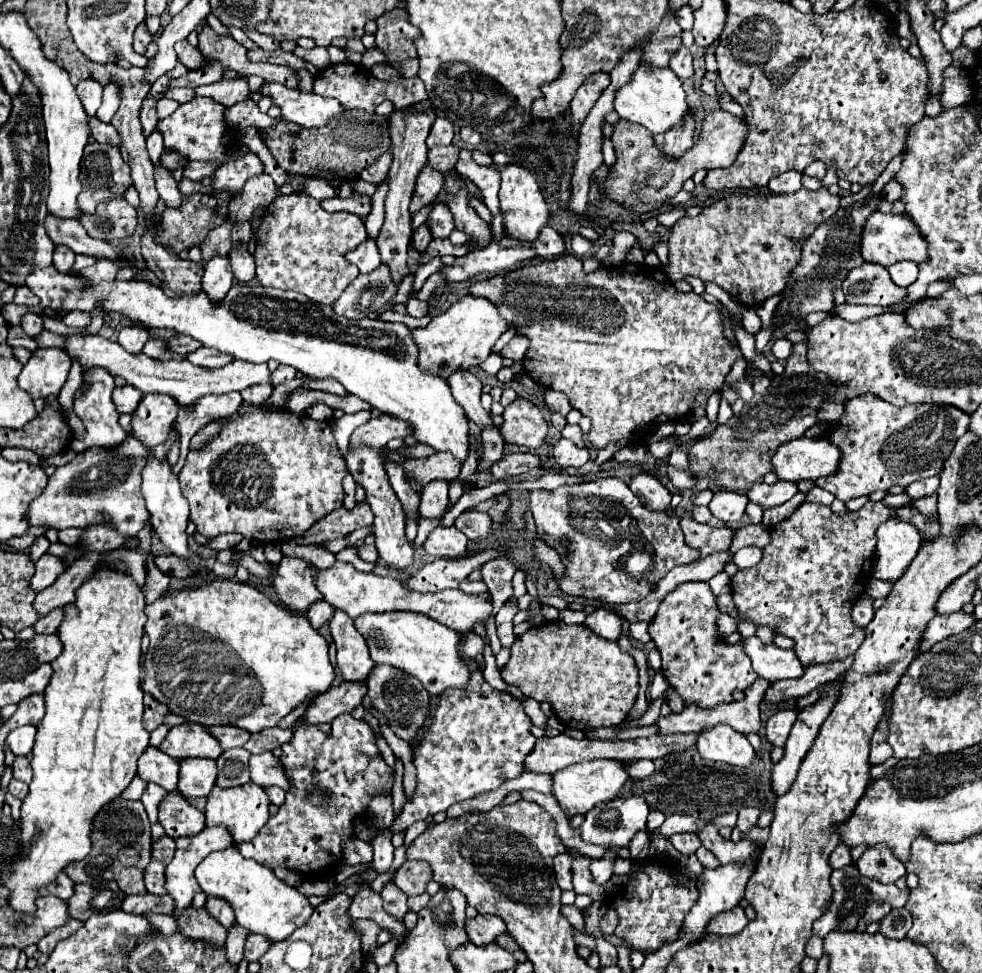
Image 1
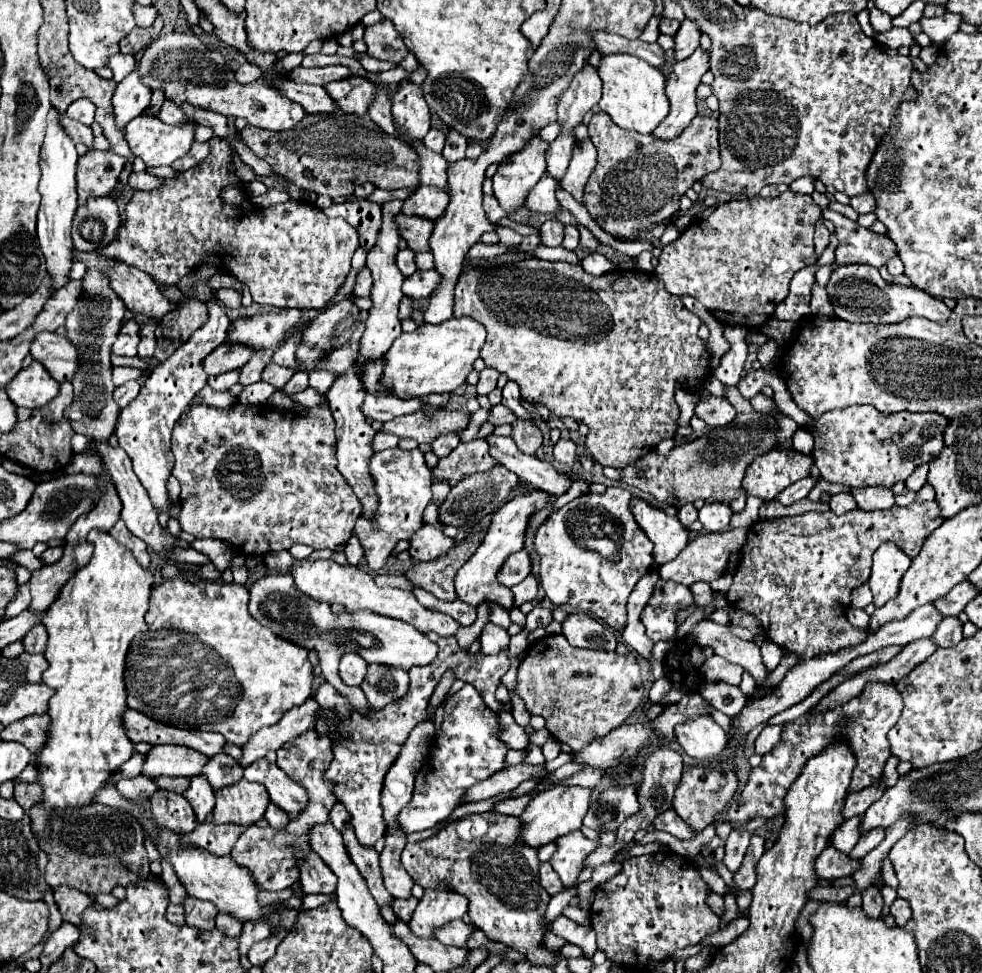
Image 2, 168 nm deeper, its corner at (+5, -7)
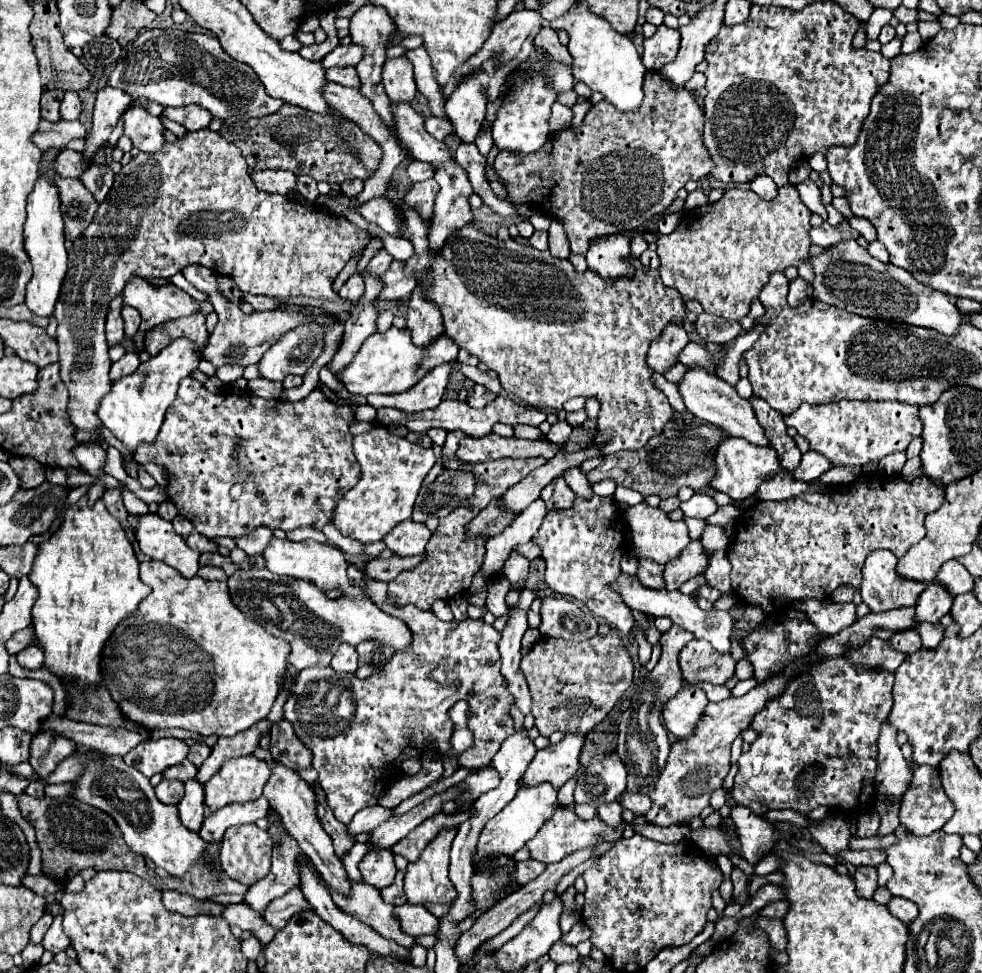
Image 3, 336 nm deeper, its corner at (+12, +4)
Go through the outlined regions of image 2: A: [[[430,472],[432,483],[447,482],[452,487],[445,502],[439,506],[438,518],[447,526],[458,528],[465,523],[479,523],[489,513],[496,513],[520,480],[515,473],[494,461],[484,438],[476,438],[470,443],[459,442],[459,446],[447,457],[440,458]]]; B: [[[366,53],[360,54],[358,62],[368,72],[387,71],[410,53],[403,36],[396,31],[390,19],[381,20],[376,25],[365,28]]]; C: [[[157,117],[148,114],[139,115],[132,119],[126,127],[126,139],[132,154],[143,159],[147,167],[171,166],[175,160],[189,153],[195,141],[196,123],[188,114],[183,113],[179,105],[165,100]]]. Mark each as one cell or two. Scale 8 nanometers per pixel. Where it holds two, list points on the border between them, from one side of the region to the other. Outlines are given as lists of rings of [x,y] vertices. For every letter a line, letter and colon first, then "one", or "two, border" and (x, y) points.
A: two, border (497, 464), (494, 464), (487, 470), (465, 476), (452, 488)
B: two, border (365, 54), (383, 61), (390, 61), (394, 65)
C: two, border (157, 118), (169, 124), (194, 121)

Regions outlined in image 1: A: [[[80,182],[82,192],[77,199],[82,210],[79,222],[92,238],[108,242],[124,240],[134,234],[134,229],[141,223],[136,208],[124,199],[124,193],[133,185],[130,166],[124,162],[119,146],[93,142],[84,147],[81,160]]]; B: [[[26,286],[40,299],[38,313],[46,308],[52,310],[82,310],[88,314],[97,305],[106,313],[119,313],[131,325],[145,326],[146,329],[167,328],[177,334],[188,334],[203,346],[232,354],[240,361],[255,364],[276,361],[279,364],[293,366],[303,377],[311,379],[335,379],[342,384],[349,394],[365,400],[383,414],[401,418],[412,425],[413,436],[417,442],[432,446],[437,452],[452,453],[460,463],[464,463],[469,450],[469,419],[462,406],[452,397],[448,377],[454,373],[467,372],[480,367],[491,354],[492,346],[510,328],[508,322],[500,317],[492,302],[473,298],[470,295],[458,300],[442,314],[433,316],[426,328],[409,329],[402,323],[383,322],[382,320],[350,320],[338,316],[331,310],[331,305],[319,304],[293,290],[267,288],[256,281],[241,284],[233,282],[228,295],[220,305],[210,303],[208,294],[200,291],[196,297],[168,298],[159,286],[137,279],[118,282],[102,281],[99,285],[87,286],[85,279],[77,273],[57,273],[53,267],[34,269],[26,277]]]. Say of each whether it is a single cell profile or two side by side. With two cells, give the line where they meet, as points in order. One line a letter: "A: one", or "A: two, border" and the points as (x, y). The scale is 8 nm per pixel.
A: two, border (122, 197), (109, 197), (105, 201), (101, 201), (91, 213), (82, 213)
B: two, border (412, 329), (411, 339), (417, 350), (416, 364), (423, 371), (446, 381)

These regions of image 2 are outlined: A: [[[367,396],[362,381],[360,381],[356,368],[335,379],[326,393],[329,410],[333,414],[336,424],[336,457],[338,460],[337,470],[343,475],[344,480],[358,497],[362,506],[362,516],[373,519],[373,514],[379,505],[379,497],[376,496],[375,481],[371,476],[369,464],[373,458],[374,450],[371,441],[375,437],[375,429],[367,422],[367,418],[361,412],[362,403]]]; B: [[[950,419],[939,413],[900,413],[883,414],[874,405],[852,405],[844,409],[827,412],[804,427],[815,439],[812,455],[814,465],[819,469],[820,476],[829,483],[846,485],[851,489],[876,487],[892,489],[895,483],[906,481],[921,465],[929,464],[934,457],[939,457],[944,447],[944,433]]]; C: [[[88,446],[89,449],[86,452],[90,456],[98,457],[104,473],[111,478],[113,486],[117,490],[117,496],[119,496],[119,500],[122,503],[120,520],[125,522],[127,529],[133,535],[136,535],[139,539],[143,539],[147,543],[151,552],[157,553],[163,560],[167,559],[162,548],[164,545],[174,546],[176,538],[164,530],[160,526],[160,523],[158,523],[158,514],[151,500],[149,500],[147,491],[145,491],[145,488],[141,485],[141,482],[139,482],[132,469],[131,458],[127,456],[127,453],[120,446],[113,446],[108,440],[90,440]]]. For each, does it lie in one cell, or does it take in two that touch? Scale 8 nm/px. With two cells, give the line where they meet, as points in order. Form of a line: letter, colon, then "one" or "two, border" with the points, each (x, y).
A: one
B: one
C: one

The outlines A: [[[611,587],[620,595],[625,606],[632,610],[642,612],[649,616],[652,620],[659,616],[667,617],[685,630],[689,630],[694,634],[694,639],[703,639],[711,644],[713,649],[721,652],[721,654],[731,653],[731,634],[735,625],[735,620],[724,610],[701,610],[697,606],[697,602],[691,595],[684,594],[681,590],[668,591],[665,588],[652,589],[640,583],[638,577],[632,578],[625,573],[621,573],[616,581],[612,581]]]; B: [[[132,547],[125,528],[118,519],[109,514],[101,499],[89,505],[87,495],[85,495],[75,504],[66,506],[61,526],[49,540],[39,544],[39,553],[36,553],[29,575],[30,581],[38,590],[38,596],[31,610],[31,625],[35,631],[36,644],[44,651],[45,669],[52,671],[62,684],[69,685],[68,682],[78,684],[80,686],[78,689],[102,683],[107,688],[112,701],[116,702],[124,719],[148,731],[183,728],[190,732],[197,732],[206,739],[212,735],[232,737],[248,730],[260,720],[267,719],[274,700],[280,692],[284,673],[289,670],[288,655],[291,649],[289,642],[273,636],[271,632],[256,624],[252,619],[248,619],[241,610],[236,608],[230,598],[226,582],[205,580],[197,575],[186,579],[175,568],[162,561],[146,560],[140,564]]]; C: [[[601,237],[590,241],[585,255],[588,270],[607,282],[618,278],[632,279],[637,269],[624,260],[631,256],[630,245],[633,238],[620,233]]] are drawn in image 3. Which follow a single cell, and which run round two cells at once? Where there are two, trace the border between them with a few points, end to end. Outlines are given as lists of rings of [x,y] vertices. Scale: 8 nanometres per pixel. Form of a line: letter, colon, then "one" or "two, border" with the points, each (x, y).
A: one
B: two, border (139, 563), (138, 576), (150, 590), (103, 644), (99, 654), (101, 682)
C: one

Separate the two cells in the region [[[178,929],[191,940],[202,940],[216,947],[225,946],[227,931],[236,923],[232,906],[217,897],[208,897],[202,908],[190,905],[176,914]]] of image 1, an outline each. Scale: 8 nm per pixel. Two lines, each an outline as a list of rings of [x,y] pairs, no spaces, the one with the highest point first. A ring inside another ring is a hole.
[[[208,897],[205,906],[208,913],[216,918],[216,921],[220,922],[227,931],[236,923],[234,909],[222,898]]]
[[[190,905],[176,914],[178,929],[191,940],[202,940],[216,947],[225,946],[227,930],[208,913],[206,906],[195,908]]]

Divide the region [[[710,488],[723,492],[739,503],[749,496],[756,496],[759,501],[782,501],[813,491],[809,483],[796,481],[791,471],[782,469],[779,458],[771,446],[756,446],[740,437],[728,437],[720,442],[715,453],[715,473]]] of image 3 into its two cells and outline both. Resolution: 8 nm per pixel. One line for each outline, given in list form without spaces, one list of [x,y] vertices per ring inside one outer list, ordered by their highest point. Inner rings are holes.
[[[728,437],[720,442],[715,453],[715,473],[710,488],[723,492],[732,498],[733,503],[739,503],[756,493],[759,484],[769,481],[769,478],[779,474],[782,466],[771,446],[756,446],[740,437]]]
[[[782,469],[779,474],[769,478],[769,481],[759,484],[756,493],[753,495],[759,501],[782,501],[811,491],[813,491],[813,488],[809,483],[796,481],[793,479],[791,471]]]

